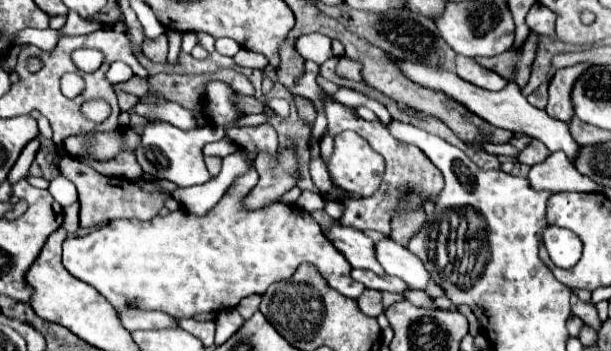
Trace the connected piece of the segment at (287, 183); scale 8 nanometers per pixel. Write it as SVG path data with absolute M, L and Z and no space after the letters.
M279 152L279 158L259 154L255 161L259 161L259 172L263 172L263 176L259 178L257 186L243 198L243 206L247 210L259 210L281 202L281 196L297 182L297 160L291 152L285 156Z

